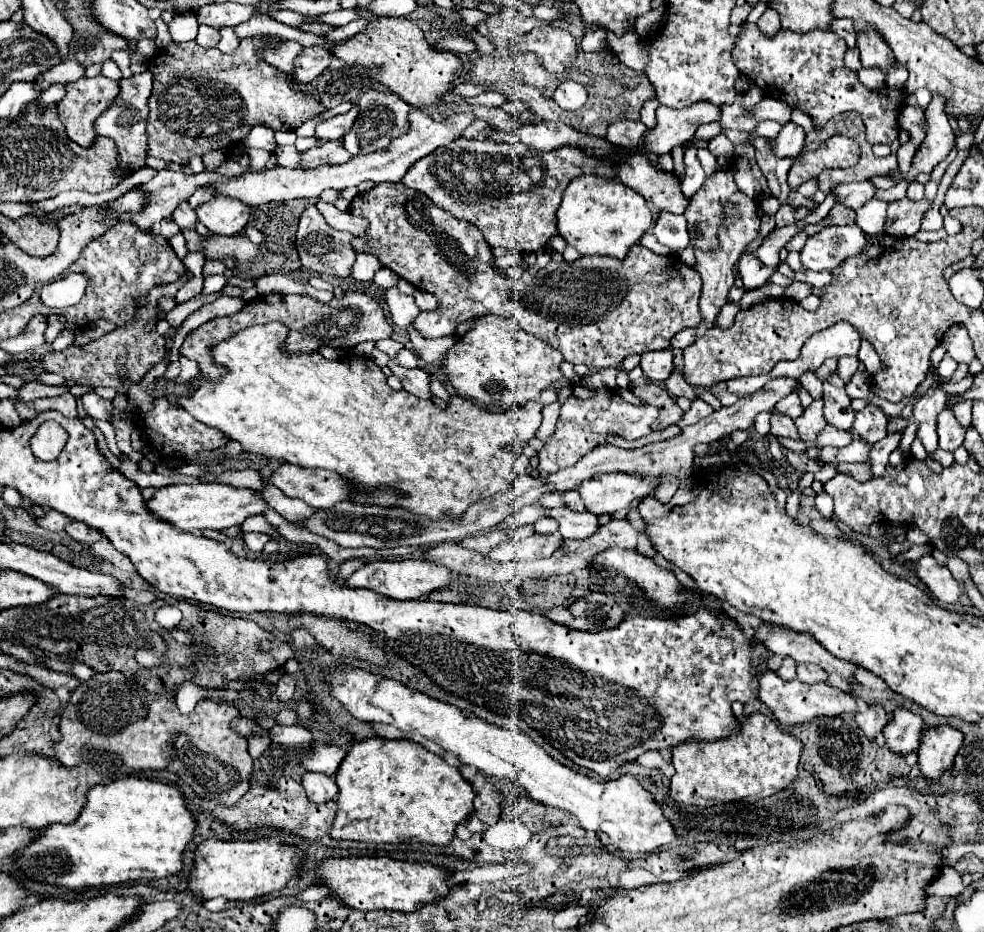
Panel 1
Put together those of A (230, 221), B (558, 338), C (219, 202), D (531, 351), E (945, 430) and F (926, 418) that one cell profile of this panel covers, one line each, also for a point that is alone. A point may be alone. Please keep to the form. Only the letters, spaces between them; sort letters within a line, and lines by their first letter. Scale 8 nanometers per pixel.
A C
B
D
E
F

